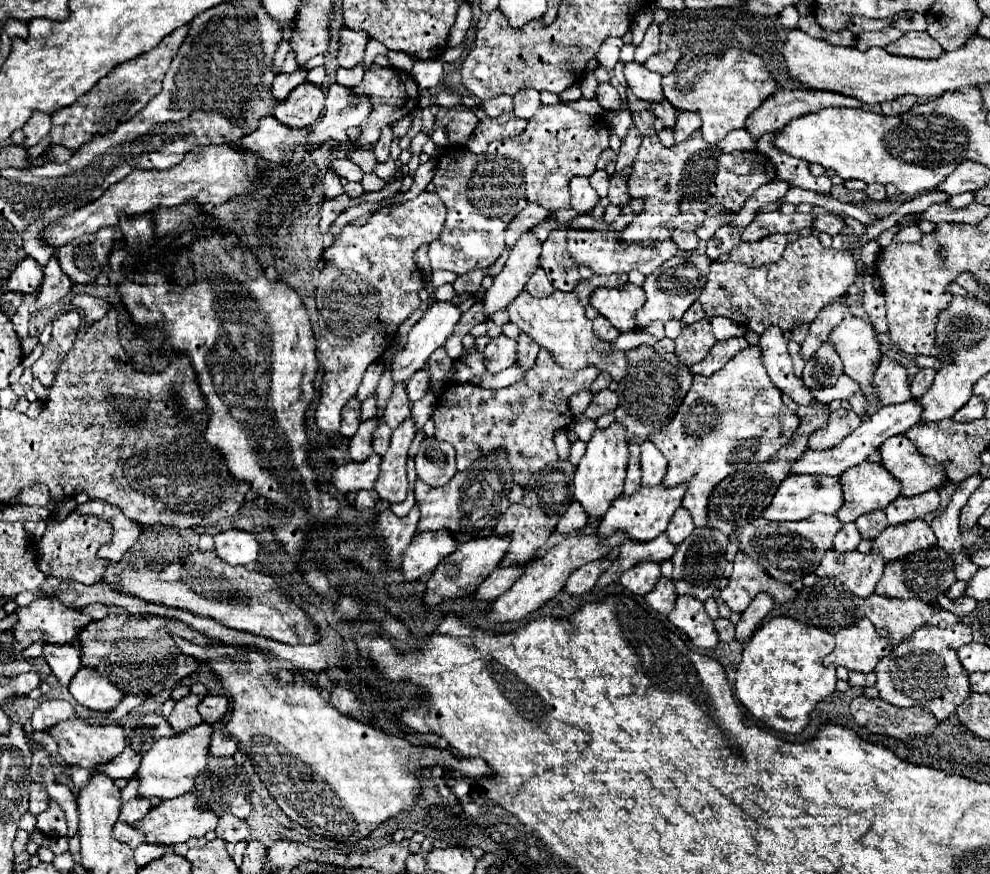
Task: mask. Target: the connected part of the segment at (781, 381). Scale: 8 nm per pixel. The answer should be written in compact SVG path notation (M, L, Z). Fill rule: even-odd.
M767 328L761 334L759 348L763 366L771 376L773 384L795 404L817 408L817 398L805 388L803 380L797 378L793 372L793 360L787 352L787 340L783 338L783 332L779 328Z

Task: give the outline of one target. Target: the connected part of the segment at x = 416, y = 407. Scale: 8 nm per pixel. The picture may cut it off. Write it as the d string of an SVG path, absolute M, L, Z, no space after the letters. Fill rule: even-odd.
M427 392L425 398L421 398L419 402L413 402L413 420L417 430L423 428L423 424L431 418L436 406L436 397Z

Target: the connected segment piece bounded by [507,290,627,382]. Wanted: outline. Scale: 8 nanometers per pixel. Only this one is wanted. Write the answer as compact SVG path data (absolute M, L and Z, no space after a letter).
M523 292L509 304L507 308L511 322L519 326L525 334L529 334L541 348L545 348L553 362L575 372L587 366L595 366L599 372L611 374L615 382L619 382L627 374L627 356L625 352L613 348L609 342L597 340L593 334L593 324L585 318L585 308L579 304L575 292L553 292L547 298L533 298L529 292Z

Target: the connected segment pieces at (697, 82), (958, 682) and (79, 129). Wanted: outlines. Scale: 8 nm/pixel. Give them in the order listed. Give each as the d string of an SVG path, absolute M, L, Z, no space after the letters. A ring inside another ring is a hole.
M731 48L723 56L683 56L681 60L685 60L685 64L679 64L663 78L663 96L675 110L693 110L701 114L705 124L705 132L701 134L707 142L717 142L731 130L743 128L745 116L757 110L777 86L763 66L763 60L747 50Z
M957 624L953 628L917 628L909 638L905 638L889 656L877 664L877 690L883 700L893 706L921 706L929 708L937 720L949 718L957 706L971 694L969 674L961 668L957 660L957 648L973 640L971 628L967 624Z
M189 26L177 28L177 32L171 32L169 36L165 36L165 40L161 40L161 44L157 48L153 48L153 52L145 52L145 56L137 56L137 60L119 64L117 68L113 68L113 72L109 72L109 76L101 78L93 86L93 90L89 90L83 98L73 102L69 106L69 110L61 110L59 112L61 118L57 120L57 116L55 116L55 124L51 128L53 142L59 142L59 144L67 146L69 150L77 150L81 144L91 142L93 136L111 134L111 132L115 132L115 128L119 124L131 120L141 108L145 108L145 104L157 92L161 92L163 76L169 70L169 64L171 64L173 56L177 54L177 50L181 48L187 32L189 32Z

